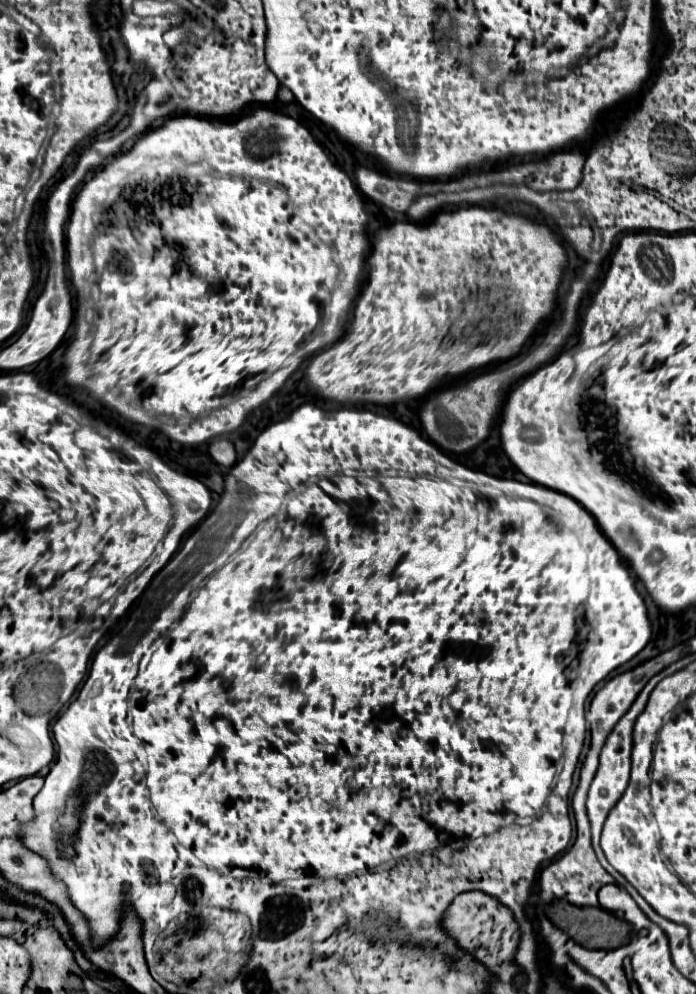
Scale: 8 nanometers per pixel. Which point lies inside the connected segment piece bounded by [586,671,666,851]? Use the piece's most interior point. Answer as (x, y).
(612, 776)

